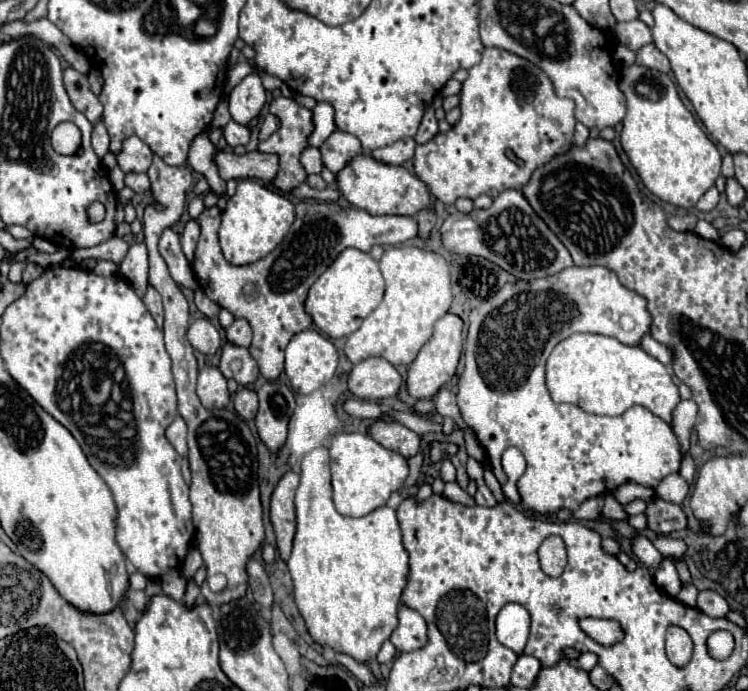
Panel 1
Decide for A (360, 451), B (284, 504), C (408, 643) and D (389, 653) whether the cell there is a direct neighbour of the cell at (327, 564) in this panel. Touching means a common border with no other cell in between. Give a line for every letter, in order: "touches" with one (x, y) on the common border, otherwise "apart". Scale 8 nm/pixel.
A: touches (342, 513)
B: touches (296, 523)
C: touches (397, 622)
D: touches (380, 648)

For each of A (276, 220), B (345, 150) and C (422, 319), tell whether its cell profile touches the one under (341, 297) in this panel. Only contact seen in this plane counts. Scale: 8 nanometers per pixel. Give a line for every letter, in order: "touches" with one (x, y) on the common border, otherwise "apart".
A: apart
B: apart
C: touches (377, 305)

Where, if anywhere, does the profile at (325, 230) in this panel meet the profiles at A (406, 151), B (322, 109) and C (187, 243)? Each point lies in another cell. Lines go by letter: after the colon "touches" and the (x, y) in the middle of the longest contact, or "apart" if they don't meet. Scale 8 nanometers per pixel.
A: apart
B: apart
C: touches (197, 241)

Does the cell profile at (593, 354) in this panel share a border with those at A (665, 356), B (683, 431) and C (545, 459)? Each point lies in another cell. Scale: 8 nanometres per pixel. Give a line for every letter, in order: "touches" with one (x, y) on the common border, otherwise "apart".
A: touches (655, 357)
B: touches (672, 411)
C: touches (578, 405)

